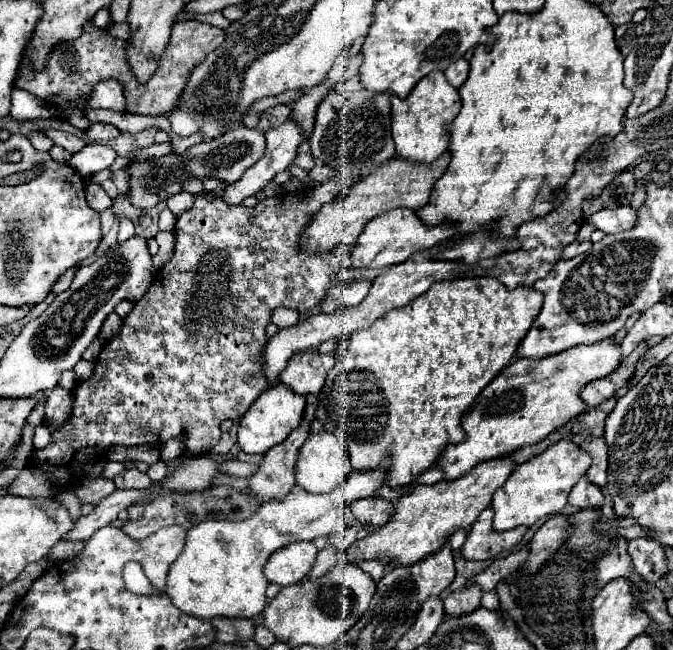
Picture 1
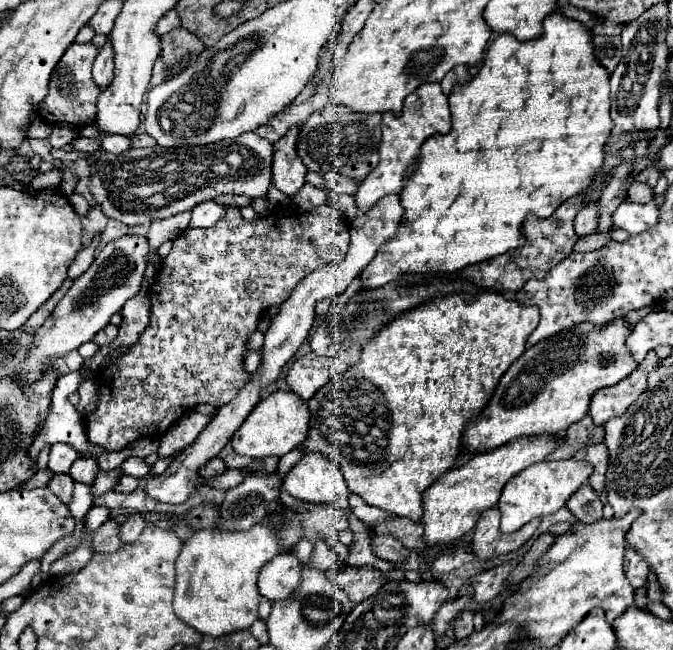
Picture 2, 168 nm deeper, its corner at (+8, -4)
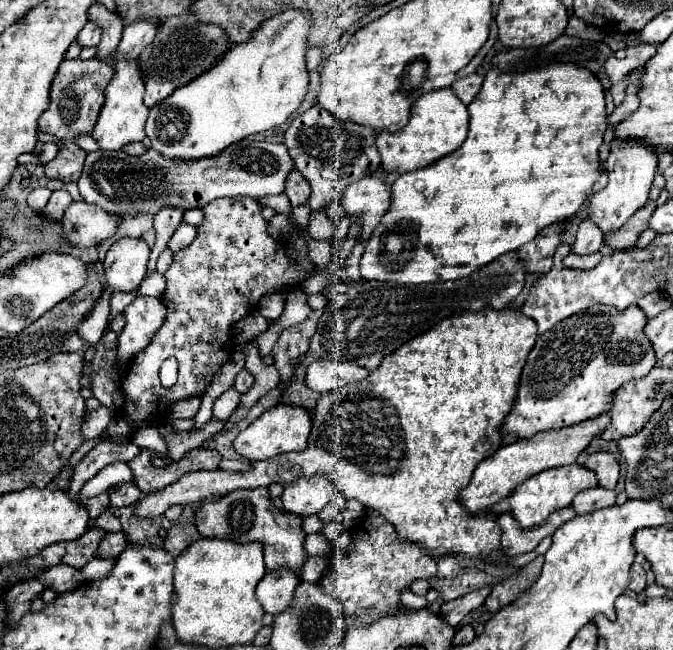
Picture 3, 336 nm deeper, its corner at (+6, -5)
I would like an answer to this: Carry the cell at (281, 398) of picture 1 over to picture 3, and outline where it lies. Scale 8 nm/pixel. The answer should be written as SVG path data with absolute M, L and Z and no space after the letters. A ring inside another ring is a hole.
M278 403L276 407L264 411L256 421L252 421L246 429L242 429L238 433L238 437L234 439L234 449L252 463L268 459L278 453L304 451L308 435L310 435L310 427L312 427L312 421L310 421L310 413L306 409L296 407L296 405Z

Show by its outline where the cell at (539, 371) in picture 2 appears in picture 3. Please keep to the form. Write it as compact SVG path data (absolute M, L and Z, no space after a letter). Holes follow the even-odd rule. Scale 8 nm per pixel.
M596 305L540 335L522 369L516 401L500 427L502 435L524 439L538 431L562 429L608 411L612 393L626 381L648 375L656 363L654 349L642 331L646 321L636 305L624 311Z

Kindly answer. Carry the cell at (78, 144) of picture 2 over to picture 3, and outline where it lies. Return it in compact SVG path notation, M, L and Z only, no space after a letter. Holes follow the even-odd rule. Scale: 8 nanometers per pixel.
M120 59L116 63L116 73L106 87L106 101L102 105L100 117L92 129L92 137L96 139L100 149L118 151L126 143L142 141L146 137L144 123L148 117L148 109L144 107L144 79L140 75L140 59Z

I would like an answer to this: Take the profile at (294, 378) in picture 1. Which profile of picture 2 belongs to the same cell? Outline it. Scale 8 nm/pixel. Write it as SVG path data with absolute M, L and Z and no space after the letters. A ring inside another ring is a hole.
M310 352L294 362L292 370L286 376L286 382L292 392L296 392L304 400L310 400L326 382L342 376L348 368L350 366L338 358L318 356Z

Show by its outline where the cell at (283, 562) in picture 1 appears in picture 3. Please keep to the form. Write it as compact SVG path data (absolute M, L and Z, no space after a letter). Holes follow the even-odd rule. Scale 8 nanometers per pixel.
M268 571L256 587L256 597L260 599L264 611L276 615L290 605L292 593L298 587L298 583L300 579L294 571Z

